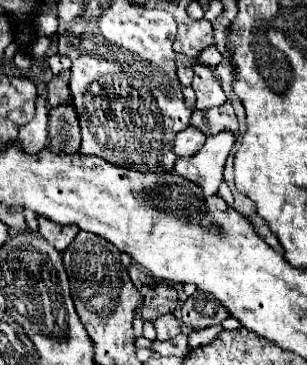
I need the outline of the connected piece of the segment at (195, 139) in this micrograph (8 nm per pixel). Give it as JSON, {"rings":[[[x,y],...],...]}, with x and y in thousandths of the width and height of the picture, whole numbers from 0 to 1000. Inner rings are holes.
{"rings":[[[619,345],[599,362],[586,362],[586,373],[573,373],[567,416],[573,416],[573,427],[599,427],[599,433],[632,427],[664,400],[664,384],[671,384],[671,373],[651,356],[638,356],[632,345]]]}

